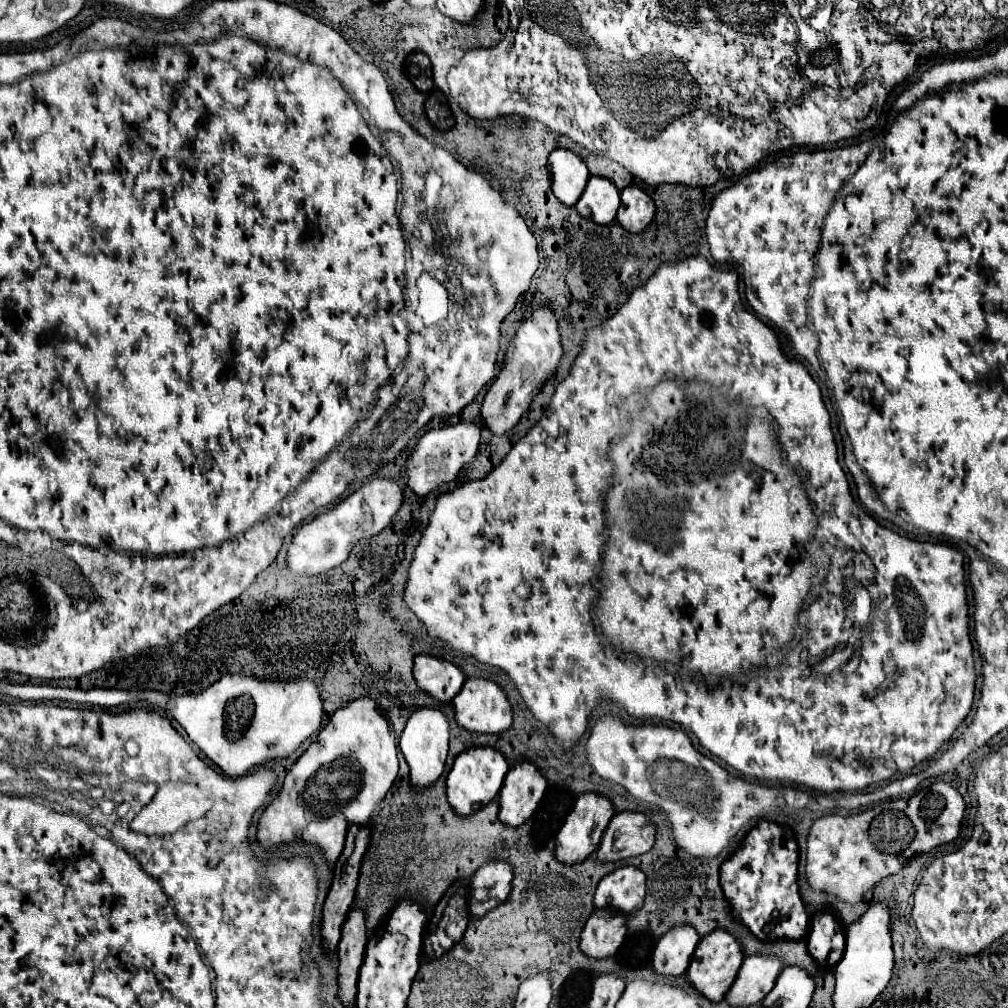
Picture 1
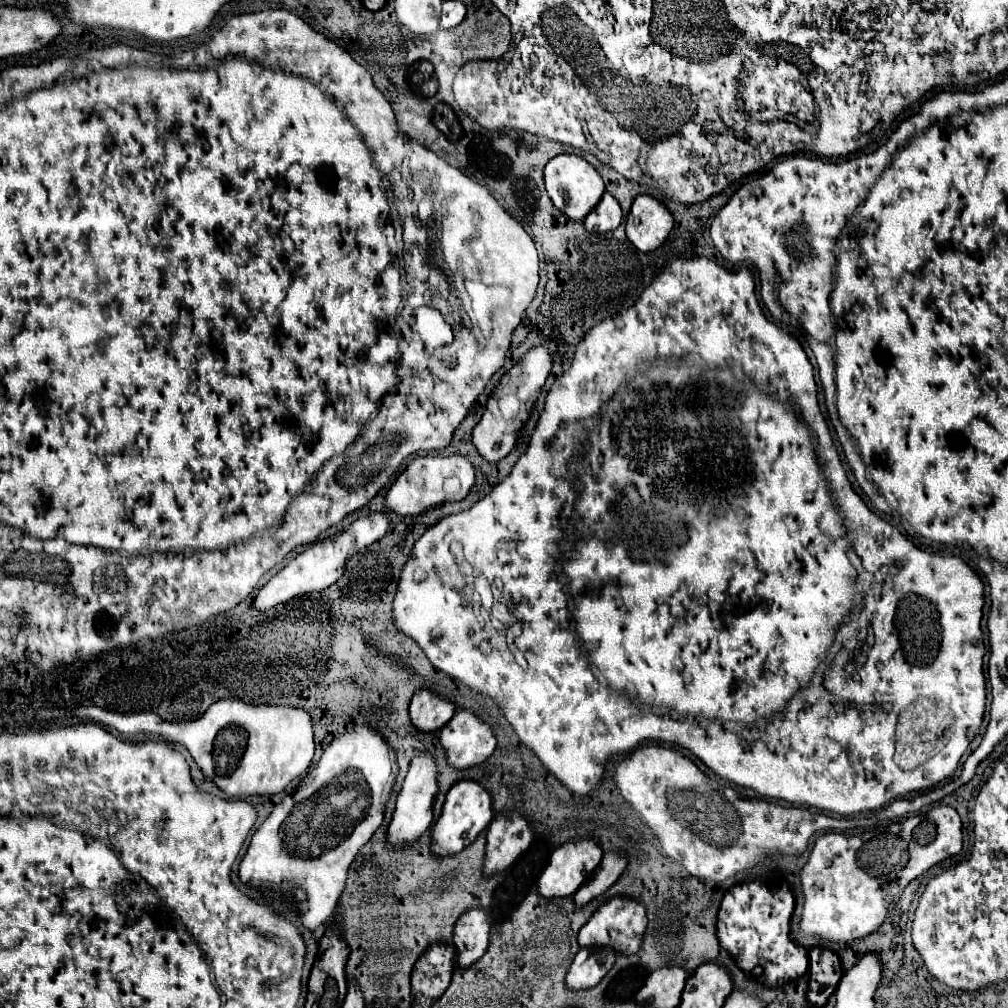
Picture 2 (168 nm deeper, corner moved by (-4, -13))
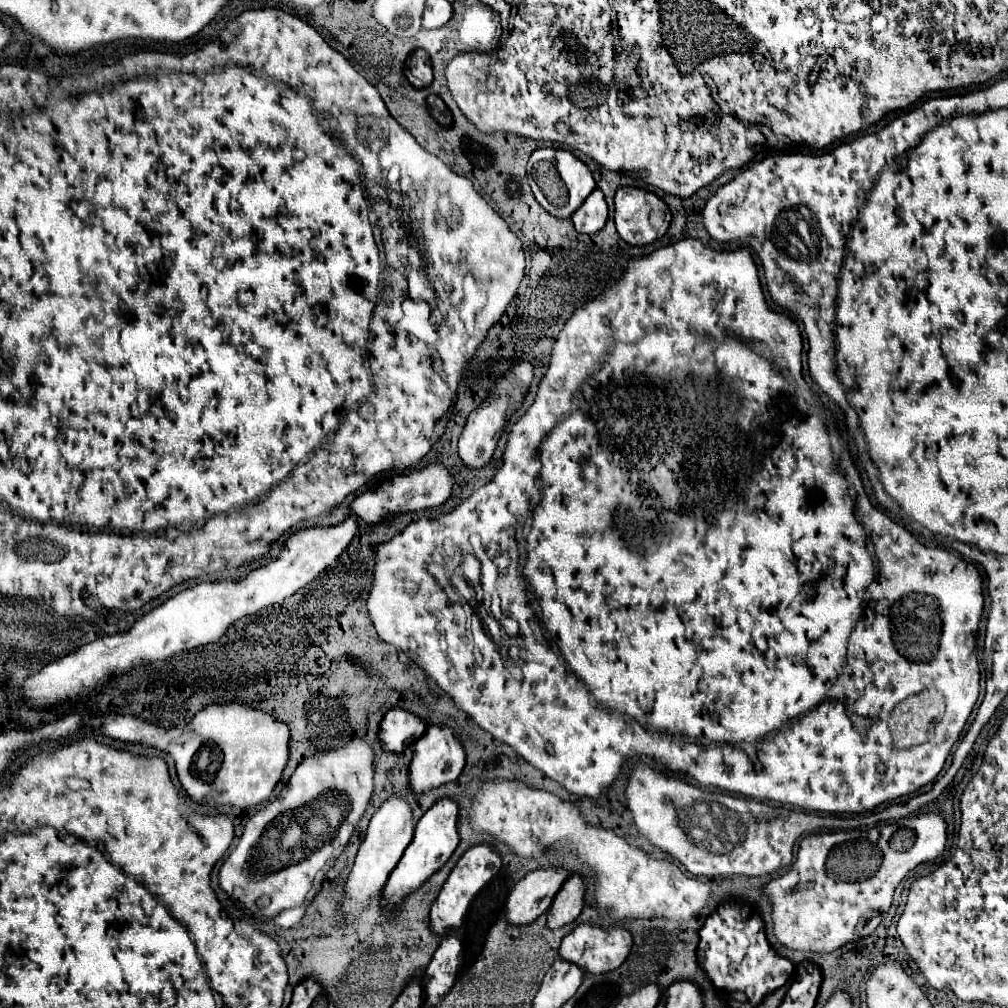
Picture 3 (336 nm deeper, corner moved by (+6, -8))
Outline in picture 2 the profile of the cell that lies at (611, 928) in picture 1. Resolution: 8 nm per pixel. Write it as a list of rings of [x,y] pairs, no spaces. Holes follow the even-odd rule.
[[[583,947],[565,977],[565,985],[571,991],[581,991],[581,989],[591,989],[595,987],[607,971],[613,967],[617,955],[611,955],[611,951],[591,951],[589,947]]]

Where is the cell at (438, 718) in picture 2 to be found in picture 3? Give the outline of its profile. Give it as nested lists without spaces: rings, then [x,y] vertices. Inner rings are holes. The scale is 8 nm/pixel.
[[[393,708],[381,722],[381,742],[391,752],[403,752],[415,744],[427,730],[427,724],[405,708]]]

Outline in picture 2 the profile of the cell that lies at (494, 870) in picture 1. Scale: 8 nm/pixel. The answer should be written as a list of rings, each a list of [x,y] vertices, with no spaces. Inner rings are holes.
[[[485,909],[467,911],[457,919],[453,931],[457,969],[467,969],[485,955],[489,945],[489,929],[491,929],[491,919],[487,917]]]

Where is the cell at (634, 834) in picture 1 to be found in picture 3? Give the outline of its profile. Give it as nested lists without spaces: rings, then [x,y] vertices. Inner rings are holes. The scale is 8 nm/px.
[[[573,874],[555,896],[547,914],[547,926],[557,928],[573,922],[585,906],[585,890],[585,878],[581,874]]]

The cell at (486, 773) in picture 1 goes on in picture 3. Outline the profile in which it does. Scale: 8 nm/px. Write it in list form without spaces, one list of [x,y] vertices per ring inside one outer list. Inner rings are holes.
[[[441,798],[441,802],[435,802],[423,818],[415,826],[415,836],[407,850],[403,852],[397,868],[387,880],[385,886],[385,902],[387,904],[399,904],[409,892],[417,890],[433,872],[437,872],[449,856],[455,852],[459,844],[459,830],[457,830],[457,820],[459,820],[459,804],[453,798]]]

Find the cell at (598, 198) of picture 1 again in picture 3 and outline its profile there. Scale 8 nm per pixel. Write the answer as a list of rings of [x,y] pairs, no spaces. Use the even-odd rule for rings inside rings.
[[[595,188],[593,194],[589,194],[589,198],[581,204],[581,210],[577,210],[577,214],[571,216],[571,220],[577,232],[583,234],[599,232],[607,222],[607,202],[603,192]]]

